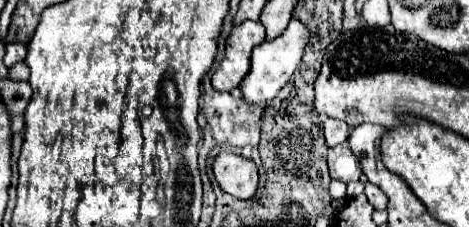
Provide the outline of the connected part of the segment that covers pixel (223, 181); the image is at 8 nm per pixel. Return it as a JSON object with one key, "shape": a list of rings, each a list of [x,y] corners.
{"shape":[[[219,152],[213,160],[213,174],[221,190],[239,200],[253,198],[257,192],[257,166],[239,154]]]}

